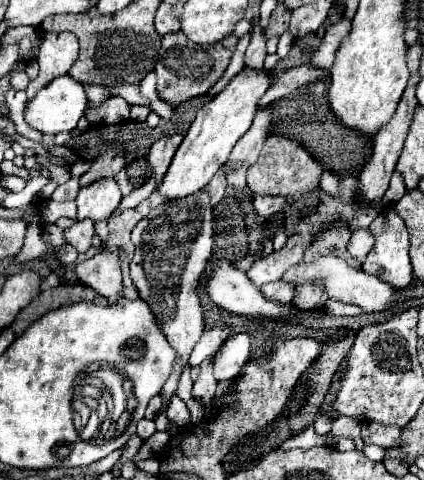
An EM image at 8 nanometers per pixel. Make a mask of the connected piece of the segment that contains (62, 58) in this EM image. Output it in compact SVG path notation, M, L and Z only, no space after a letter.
M54 32L44 38L40 52L38 52L38 64L40 64L40 74L36 80L30 82L28 86L28 100L34 98L34 94L50 84L52 78L68 74L70 66L78 58L78 40L72 32Z

